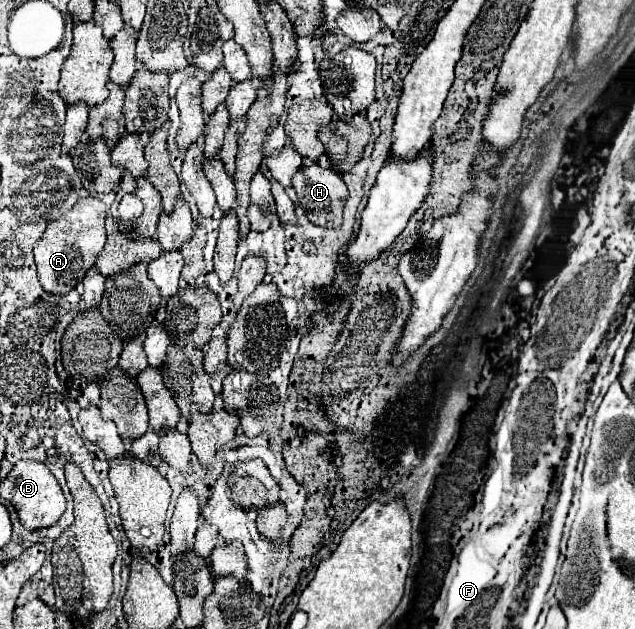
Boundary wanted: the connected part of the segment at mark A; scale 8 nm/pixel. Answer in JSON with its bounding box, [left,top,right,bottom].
[33,197,105,295]

